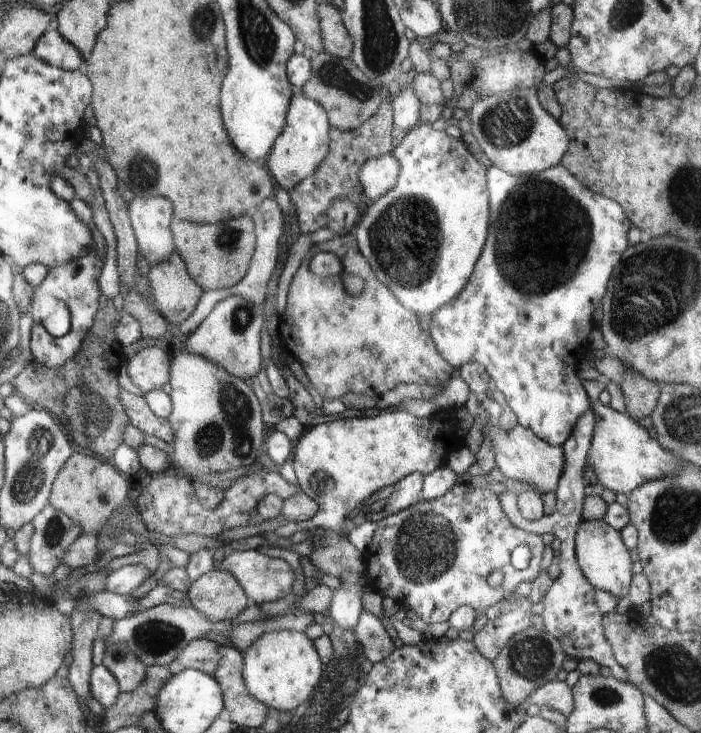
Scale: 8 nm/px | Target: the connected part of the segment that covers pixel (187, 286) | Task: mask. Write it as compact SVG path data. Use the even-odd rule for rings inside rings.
M178 252L152 266L149 274L157 307L174 324L186 322L200 306L204 289L190 274L187 262Z

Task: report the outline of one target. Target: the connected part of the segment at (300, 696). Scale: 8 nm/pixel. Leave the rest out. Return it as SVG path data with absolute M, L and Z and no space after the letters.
M274 630L262 634L245 652L244 671L246 688L262 704L282 712L293 712L306 702L314 686L321 680L322 666L312 640L303 632Z

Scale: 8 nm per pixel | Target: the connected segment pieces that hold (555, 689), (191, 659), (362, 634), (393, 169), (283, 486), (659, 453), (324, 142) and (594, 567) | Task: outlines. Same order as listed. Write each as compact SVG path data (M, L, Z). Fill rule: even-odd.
M564 681L546 682L542 688L537 688L524 705L554 708L564 716L570 716L574 712L573 688L570 688Z
M204 637L193 640L184 647L183 653L171 664L172 672L177 675L186 669L198 669L214 677L214 672L218 668L218 658L220 658L218 646L215 641Z
M363 610L360 613L360 620L353 631L356 644L360 644L362 654L370 664L374 665L384 660L395 649L394 640L388 634L382 621L370 612Z
M391 152L378 156L378 158L370 158L360 168L358 174L365 200L373 202L385 196L386 192L397 186L400 172L401 164Z
M262 466L252 474L234 482L228 490L224 491L224 502L213 511L206 509L200 500L194 480L188 476L172 476L169 472L162 473L142 490L139 490L138 504L140 512L146 521L147 528L158 535L184 536L184 534L198 534L200 536L217 537L225 530L244 527L253 523L252 510L269 494L277 494L283 500L302 492L298 484L290 484L282 478L280 473L271 472Z
M582 380L584 390L590 394L595 425L591 447L589 450L588 467L596 475L598 483L605 489L629 495L638 487L650 480L674 476L680 468L681 461L658 444L647 429L638 424L630 415L618 412L609 405L602 404L599 395L605 389L605 380Z
M303 94L292 95L288 112L286 112L286 126L276 138L266 162L274 180L284 190L292 190L308 176L316 172L324 156L328 155L330 146L330 124L326 120L325 108L321 104L306 98Z
M583 520L576 533L575 552L579 570L594 590L608 592L614 598L618 598L618 601L629 594L632 558L628 554L628 546L624 538L620 538L617 529L606 524L604 520Z

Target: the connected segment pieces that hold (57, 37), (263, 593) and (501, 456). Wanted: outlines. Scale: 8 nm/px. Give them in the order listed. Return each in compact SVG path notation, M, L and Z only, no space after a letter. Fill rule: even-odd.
M60 30L45 33L42 40L36 47L36 56L46 60L48 64L53 64L56 68L63 68L69 71L83 71L86 57L82 54L82 49L76 44L72 44Z
M258 549L233 551L224 560L214 564L214 569L229 572L238 584L242 585L245 595L256 604L262 602L274 602L290 594L294 584L292 568L284 562L284 559L275 559L261 554Z
M498 424L486 428L484 432L492 440L492 450L495 456L495 466L505 478L519 480L526 487L533 487L541 494L555 492L560 483L562 472L565 471L565 451L562 445L551 445L541 440L530 428L516 424L510 432L500 430Z

